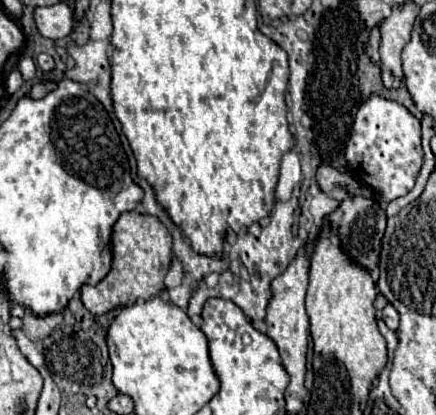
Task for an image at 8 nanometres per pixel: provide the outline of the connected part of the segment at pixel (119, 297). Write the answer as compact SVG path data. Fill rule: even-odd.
M128 211L122 213L114 225L112 253L114 261L110 273L98 285L82 287L82 303L92 315L102 315L112 311L114 307L134 301L146 301L154 295L160 295L164 287L166 267L170 269L172 263L172 237L158 217Z

